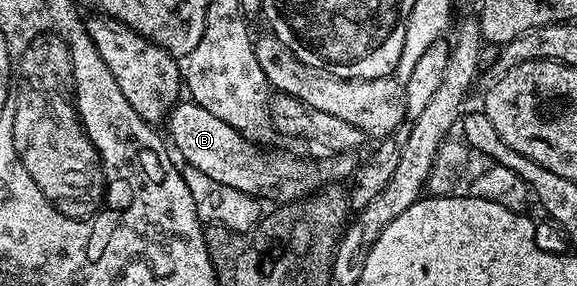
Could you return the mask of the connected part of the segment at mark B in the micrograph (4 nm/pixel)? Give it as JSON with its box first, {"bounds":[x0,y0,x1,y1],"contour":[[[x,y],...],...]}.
{"bounds":[166,100,358,203],"contour":[[[180,100],[177,101],[176,105],[172,107],[172,110],[168,113],[168,117],[166,119],[166,127],[168,126],[168,134],[167,137],[170,139],[172,137],[171,145],[174,147],[176,145],[175,153],[179,155],[181,154],[182,157],[185,159],[183,160],[187,165],[193,166],[194,168],[198,168],[198,172],[204,172],[211,179],[220,181],[224,185],[229,185],[230,188],[237,189],[238,192],[250,194],[253,196],[263,196],[262,194],[269,194],[272,198],[280,198],[278,199],[281,203],[289,203],[296,201],[297,198],[304,198],[308,194],[312,194],[315,190],[319,190],[321,186],[325,184],[336,184],[339,183],[341,180],[340,178],[344,178],[347,176],[348,173],[351,172],[352,169],[355,171],[358,166],[358,159],[356,160],[356,154],[349,152],[349,153],[333,153],[331,156],[324,156],[326,158],[322,159],[321,162],[311,162],[308,158],[295,158],[292,154],[275,154],[272,150],[264,150],[268,148],[261,148],[257,143],[247,139],[244,137],[243,134],[239,134],[237,130],[234,128],[230,128],[230,124],[226,124],[222,120],[218,120],[218,116],[214,116],[214,112],[206,112],[206,108],[202,108],[196,102],[191,100]]]}

